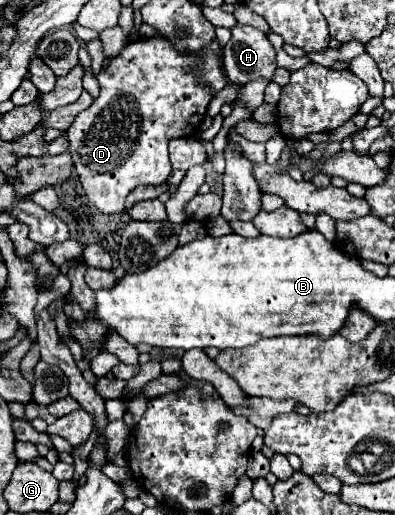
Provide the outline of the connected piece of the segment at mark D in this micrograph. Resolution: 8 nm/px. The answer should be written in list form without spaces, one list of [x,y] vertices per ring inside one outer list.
[[[154,34],[150,38],[128,42],[120,50],[120,54],[114,56],[108,66],[100,70],[100,96],[68,128],[68,150],[74,160],[74,168],[78,172],[86,196],[100,212],[124,212],[124,200],[136,186],[156,186],[168,180],[172,172],[172,164],[168,158],[168,142],[172,138],[184,138],[198,132],[200,122],[204,120],[204,114],[212,100],[212,92],[216,94],[228,84],[222,52],[224,46],[220,46],[218,40],[212,40],[198,54],[190,54],[184,50],[176,50],[170,40],[160,34]]]

